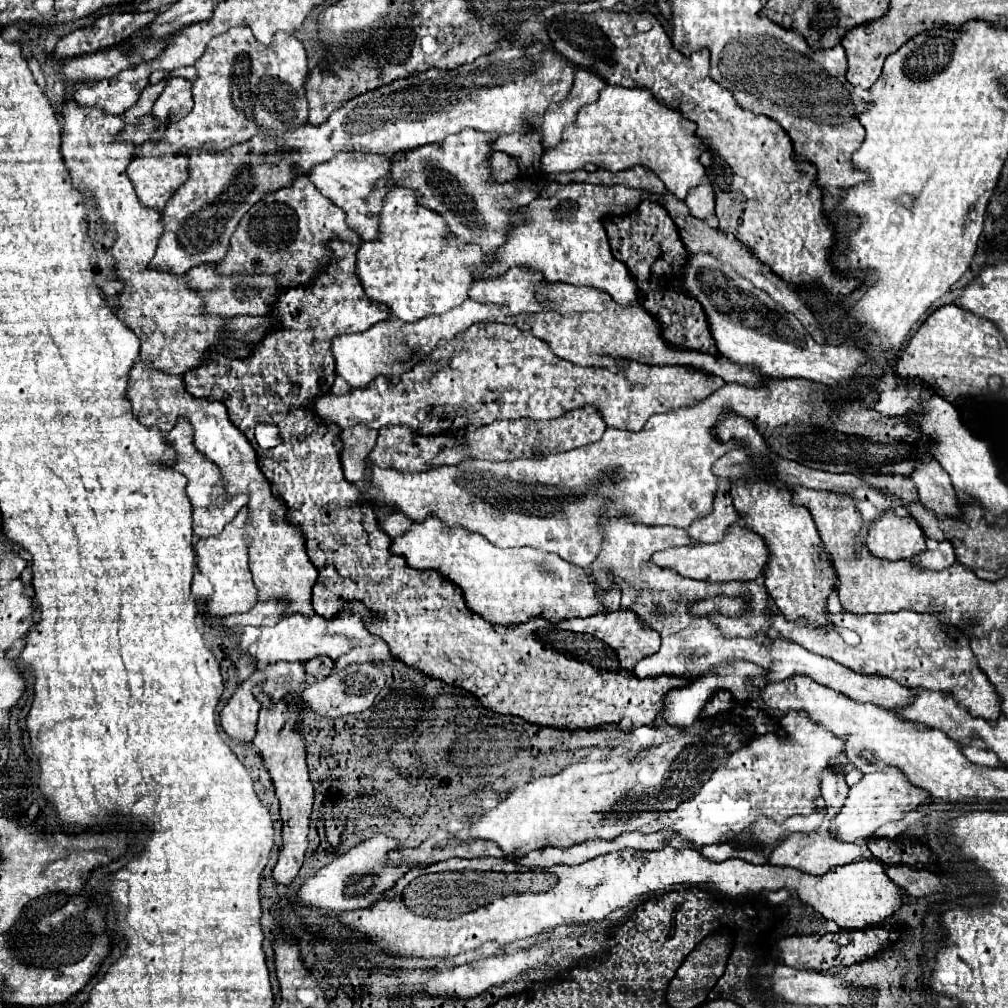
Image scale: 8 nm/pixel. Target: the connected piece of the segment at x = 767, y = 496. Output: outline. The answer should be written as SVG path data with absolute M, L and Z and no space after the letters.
M739 480L731 488L731 498L745 520L745 526L757 532L769 548L769 564L765 568L765 588L775 600L777 610L789 618L805 618L809 626L825 628L827 598L837 588L837 572L829 564L829 554L819 538L817 526L807 508L793 506L791 490L767 480Z

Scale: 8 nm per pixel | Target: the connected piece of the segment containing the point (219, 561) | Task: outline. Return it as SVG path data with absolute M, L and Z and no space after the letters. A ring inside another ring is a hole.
M243 506L241 512L233 518L233 522L229 522L223 528L221 534L201 538L195 544L199 572L207 576L209 582L213 584L213 594L207 598L207 610L219 618L237 612L247 612L257 604L257 590L253 586L249 572L249 556L247 556L249 534L245 534L245 526L247 526L247 510Z

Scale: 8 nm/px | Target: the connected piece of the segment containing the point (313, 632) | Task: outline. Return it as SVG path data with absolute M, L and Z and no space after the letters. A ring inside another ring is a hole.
M293 614L289 618L283 618L279 624L261 628L261 638L255 644L255 658L259 664L267 666L273 662L309 662L315 656L329 656L331 660L337 660L341 654L347 654L353 648L353 642L349 638L341 638L339 634L331 636L325 634L325 618L315 614L313 618L305 618L303 614Z

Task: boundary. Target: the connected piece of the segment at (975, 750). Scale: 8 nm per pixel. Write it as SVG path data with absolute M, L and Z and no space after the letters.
M971 742L969 746L961 746L961 750L963 750L963 754L965 754L969 760L973 760L973 762L977 762L977 764L981 764L981 766L1005 766L1005 764L997 758L997 754L995 754L995 756L989 754L989 750L985 750L985 746L981 746L981 742Z

